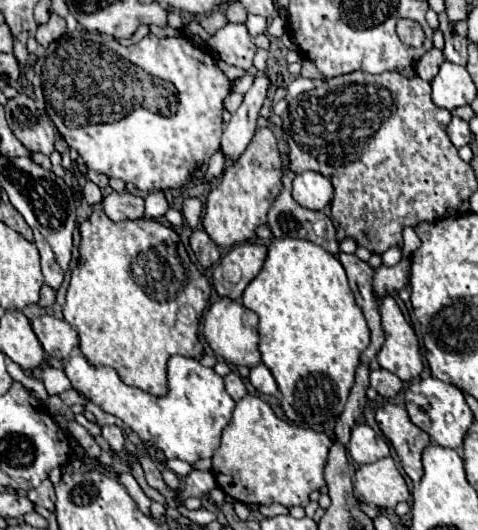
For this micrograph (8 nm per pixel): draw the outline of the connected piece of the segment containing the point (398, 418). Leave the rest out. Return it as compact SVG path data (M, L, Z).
M385 404L377 410L375 420L381 432L391 440L405 474L417 486L423 476L421 454L429 446L429 436L423 434L407 416L407 410L397 404Z

